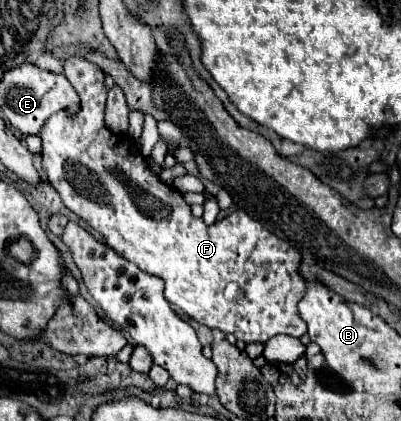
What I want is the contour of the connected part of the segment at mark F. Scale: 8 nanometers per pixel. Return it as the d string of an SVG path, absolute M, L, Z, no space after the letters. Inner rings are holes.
M78 55L64 59L62 69L80 97L80 109L74 117L70 117L66 111L54 113L38 137L42 139L44 177L60 193L64 205L94 227L124 259L136 263L136 267L142 271L164 279L168 303L176 305L198 323L232 333L244 343L266 343L278 333L302 337L304 321L298 317L296 309L296 303L304 295L304 279L298 275L298 265L302 263L298 249L272 235L242 209L236 209L226 219L210 227L202 219L194 217L182 193L174 187L170 189L148 169L148 163L138 153L136 143L128 135L116 135L106 129L104 103L108 87L104 83L102 69Z

